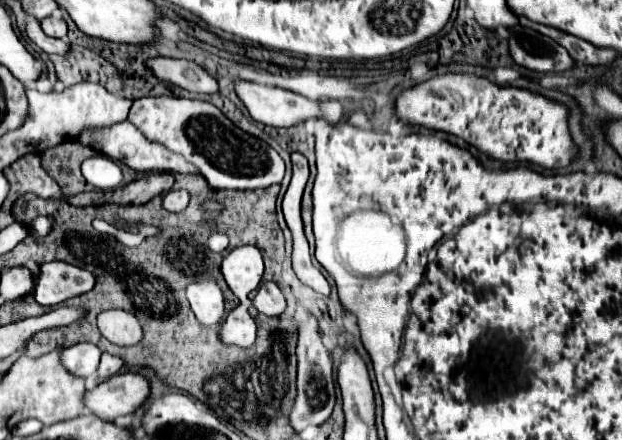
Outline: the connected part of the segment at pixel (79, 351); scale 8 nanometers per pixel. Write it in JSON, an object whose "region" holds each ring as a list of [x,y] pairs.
{"region":[[[83,341],[83,343],[75,343],[69,349],[65,349],[63,365],[79,377],[93,377],[99,365],[99,357],[101,357],[99,347]]]}

